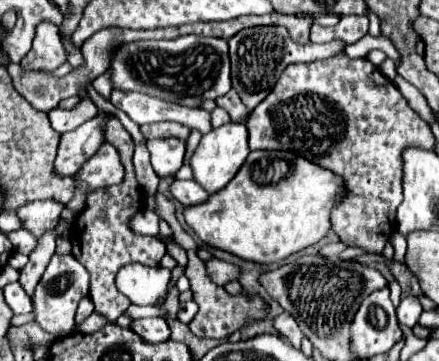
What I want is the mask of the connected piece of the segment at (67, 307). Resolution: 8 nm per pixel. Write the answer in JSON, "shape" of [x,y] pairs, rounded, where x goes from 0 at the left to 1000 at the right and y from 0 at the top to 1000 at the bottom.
{"shape":[[[121,704],[84,803],[75,820],[75,864],[80,864],[80,886],[93,898],[98,914],[107,914],[112,925],[130,931],[148,931],[166,914],[171,903],[171,864],[175,864],[175,842],[185,825],[203,820],[203,759],[194,748],[194,737],[185,737],[185,726],[162,709],[162,704]]]}

